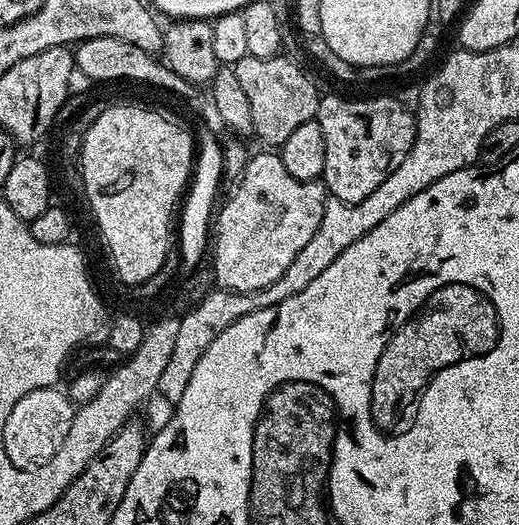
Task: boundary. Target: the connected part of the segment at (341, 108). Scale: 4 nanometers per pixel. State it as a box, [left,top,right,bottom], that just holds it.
[315,94,416,203]

